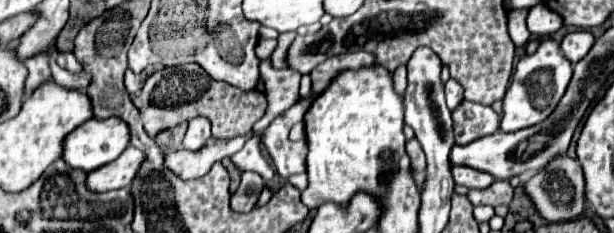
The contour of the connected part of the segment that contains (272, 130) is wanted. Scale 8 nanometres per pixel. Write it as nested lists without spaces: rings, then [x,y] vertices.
[[[300,96],[286,114],[280,118],[274,118],[274,122],[262,130],[260,140],[266,146],[270,158],[274,160],[278,174],[282,178],[288,178],[290,174],[306,172],[306,142],[290,142],[288,132],[296,122],[302,122],[312,98]]]

